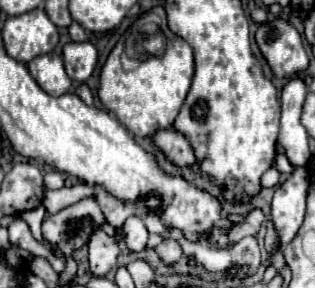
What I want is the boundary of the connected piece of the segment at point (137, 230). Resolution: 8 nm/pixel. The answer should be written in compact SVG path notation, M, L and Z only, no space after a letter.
M128 217L124 227L122 227L122 233L124 233L124 243L130 251L138 253L146 247L146 241L148 241L148 231L142 223L142 219L138 217Z

